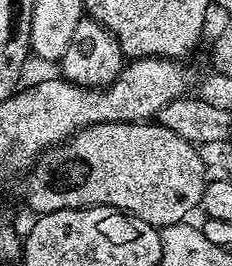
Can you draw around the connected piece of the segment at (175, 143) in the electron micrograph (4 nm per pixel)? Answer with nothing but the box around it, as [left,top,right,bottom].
[27,122,209,229]

